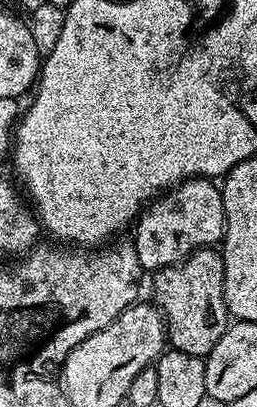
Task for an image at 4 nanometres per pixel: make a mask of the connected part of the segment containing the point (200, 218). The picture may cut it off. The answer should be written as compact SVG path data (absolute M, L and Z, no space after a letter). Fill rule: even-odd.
M208 177L188 178L148 202L142 208L132 233L135 255L139 255L139 263L145 271L166 269L191 256L196 249L216 246L225 235L221 190Z

